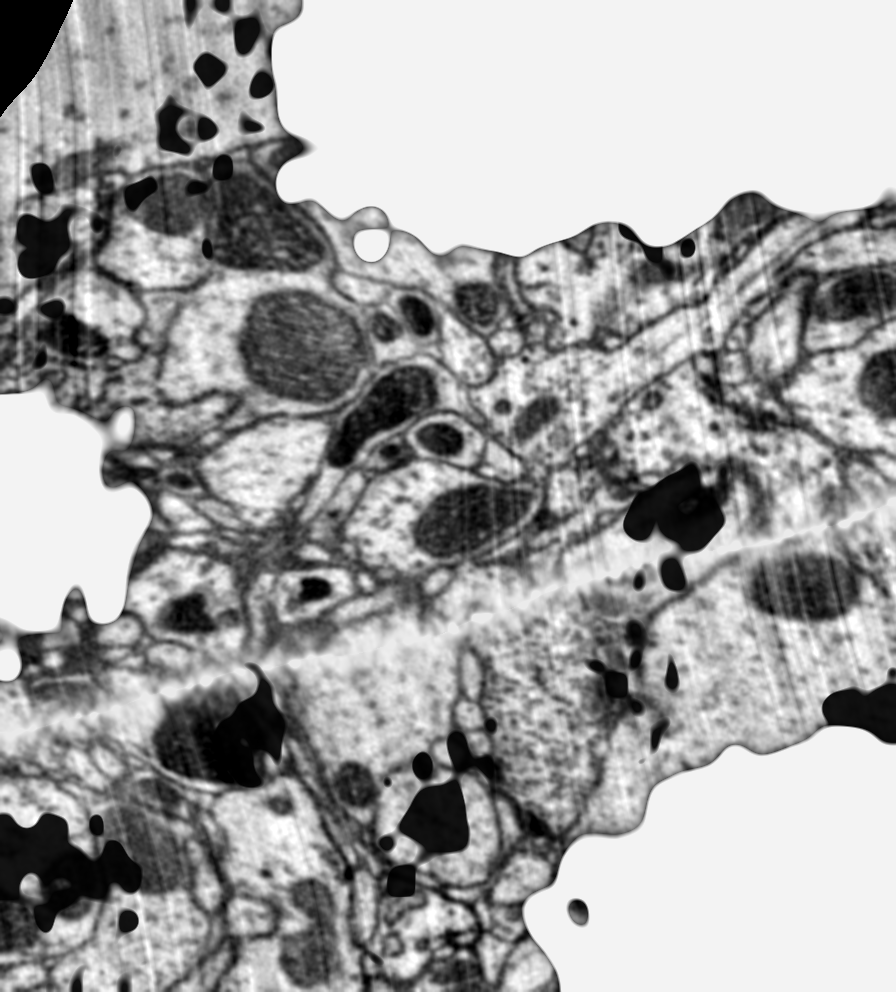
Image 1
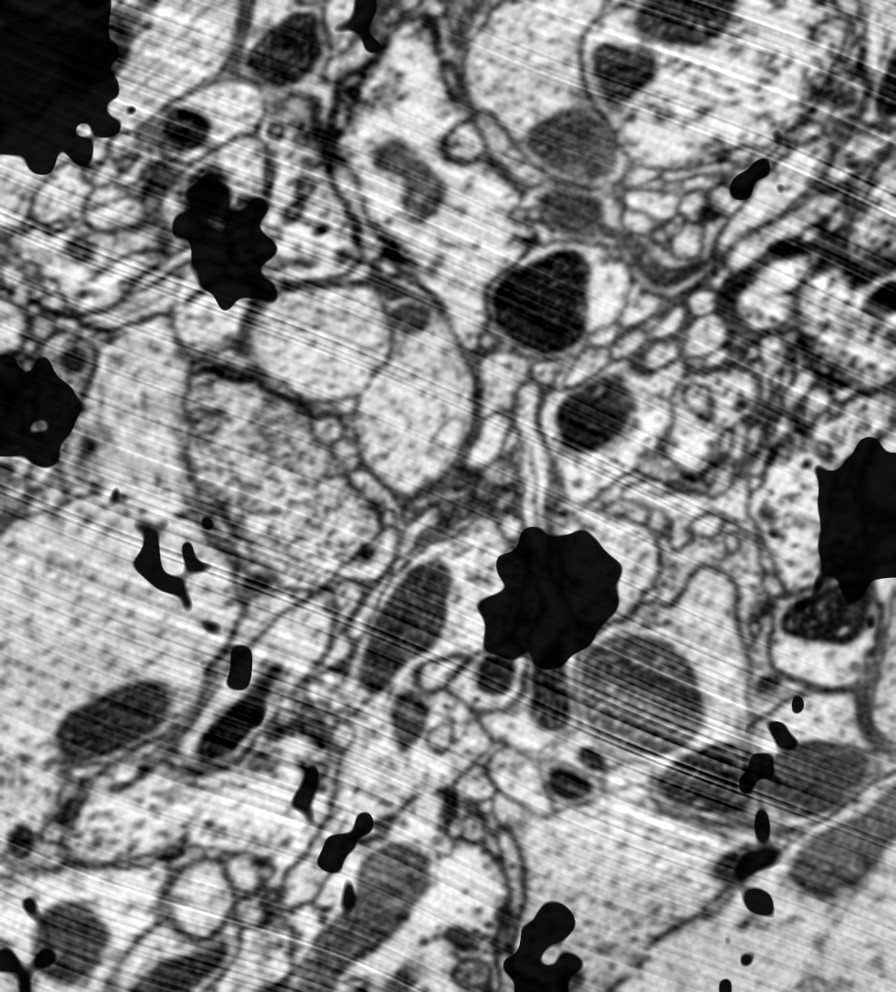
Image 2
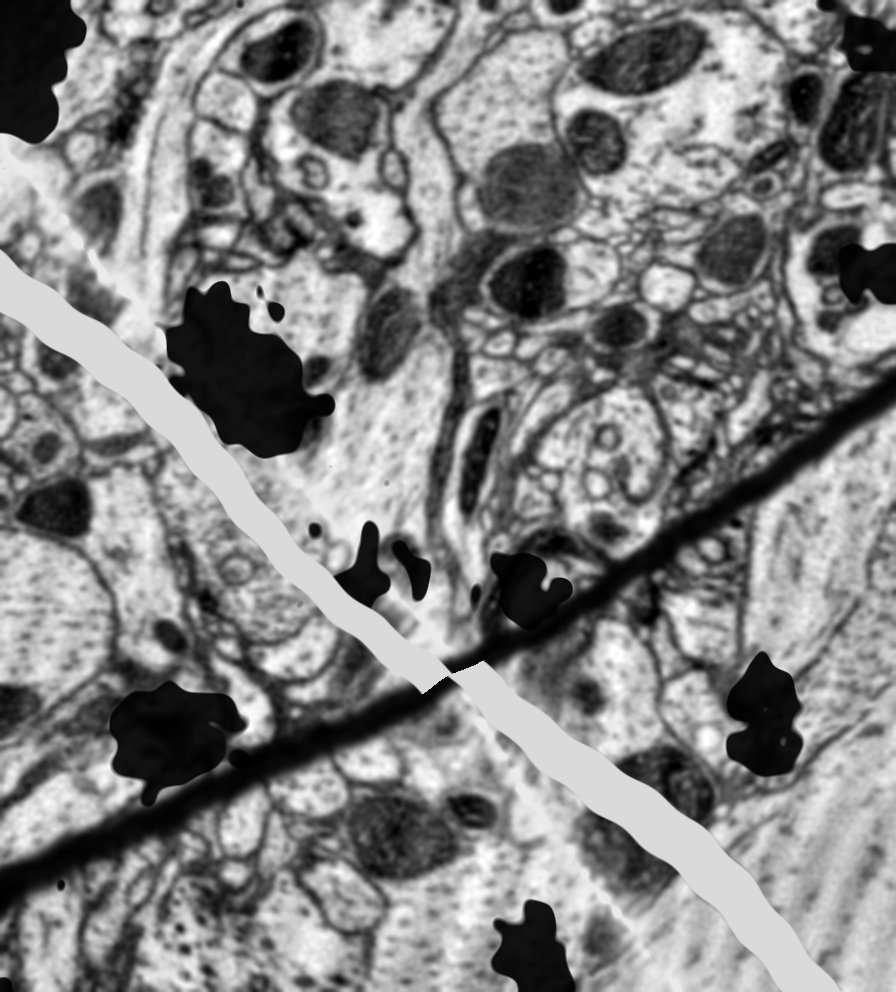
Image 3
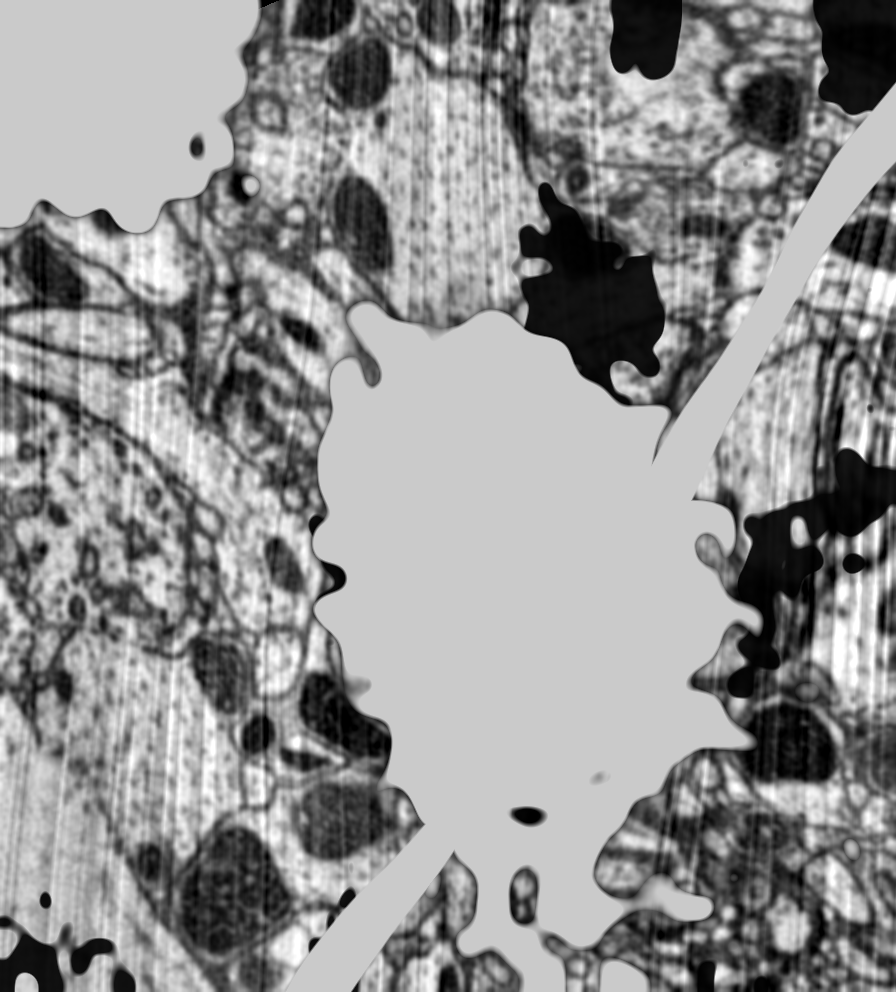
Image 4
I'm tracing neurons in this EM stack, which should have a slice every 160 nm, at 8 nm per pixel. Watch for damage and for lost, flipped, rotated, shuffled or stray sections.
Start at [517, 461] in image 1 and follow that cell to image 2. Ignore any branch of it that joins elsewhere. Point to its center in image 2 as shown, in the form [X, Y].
[438, 674]

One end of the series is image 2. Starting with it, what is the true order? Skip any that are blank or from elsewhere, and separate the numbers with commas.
2, 1, 4, 3

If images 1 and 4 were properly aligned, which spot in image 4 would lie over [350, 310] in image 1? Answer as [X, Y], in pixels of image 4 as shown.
[287, 799]

